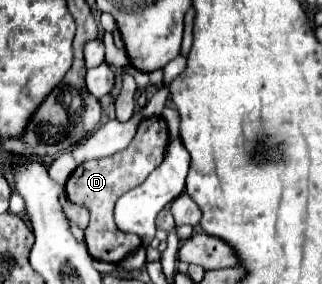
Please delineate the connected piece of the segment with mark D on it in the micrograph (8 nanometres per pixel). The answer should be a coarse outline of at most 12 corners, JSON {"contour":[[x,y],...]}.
{"contour":[[163,116],[141,122],[123,152],[77,166],[67,196],[85,204],[95,260],[119,264],[141,246],[113,220],[119,196],[165,156]]}

